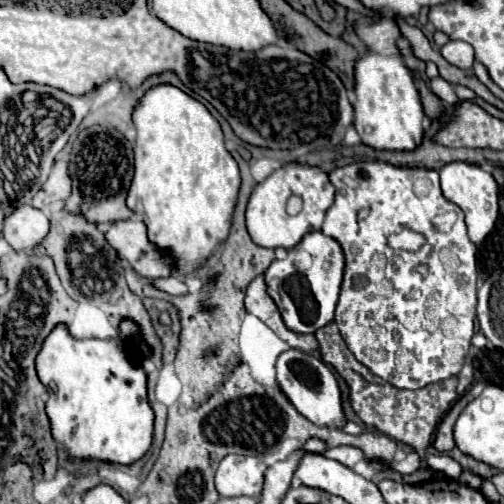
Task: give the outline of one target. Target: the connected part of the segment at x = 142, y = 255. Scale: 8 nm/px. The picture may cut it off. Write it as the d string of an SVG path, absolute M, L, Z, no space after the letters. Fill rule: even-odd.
M140 217L126 221L114 221L106 231L106 241L118 253L120 259L126 259L130 267L142 277L166 277L170 275L170 263L148 243L146 227Z

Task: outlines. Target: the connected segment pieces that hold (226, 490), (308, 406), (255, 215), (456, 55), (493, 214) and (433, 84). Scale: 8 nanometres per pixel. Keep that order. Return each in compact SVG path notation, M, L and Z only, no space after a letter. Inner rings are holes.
M226 455L216 471L216 489L220 497L260 497L266 469L266 463L258 457Z
M288 349L280 353L276 361L276 377L280 383L280 389L288 397L288 401L296 407L300 415L304 415L314 425L326 425L326 427L342 427L346 423L342 407L340 407L340 389L334 373L318 359L312 357L300 349Z
M286 163L280 169L276 169L264 183L256 185L252 191L252 199L248 201L246 209L246 225L252 241L260 247L276 249L292 249L300 243L300 239L312 231L312 225L322 225L324 211L334 203L334 187L328 181L328 175L318 167L298 165L298 163ZM298 195L302 199L302 211L298 215L286 213L286 201Z
M448 41L440 51L448 63L452 63L464 71L468 71L474 63L474 49L466 41Z
M448 163L440 169L440 187L442 187L442 195L464 211L464 221L468 227L470 241L474 245L482 243L484 237L494 229L496 217L498 217L498 185L494 177L482 171L478 165Z
M442 77L432 79L432 81L430 81L430 89L432 89L432 93L438 95L438 97L446 103L446 107L450 107L450 109L460 103L460 99L458 99L456 93L454 93L454 85L450 85L448 81L444 81Z

